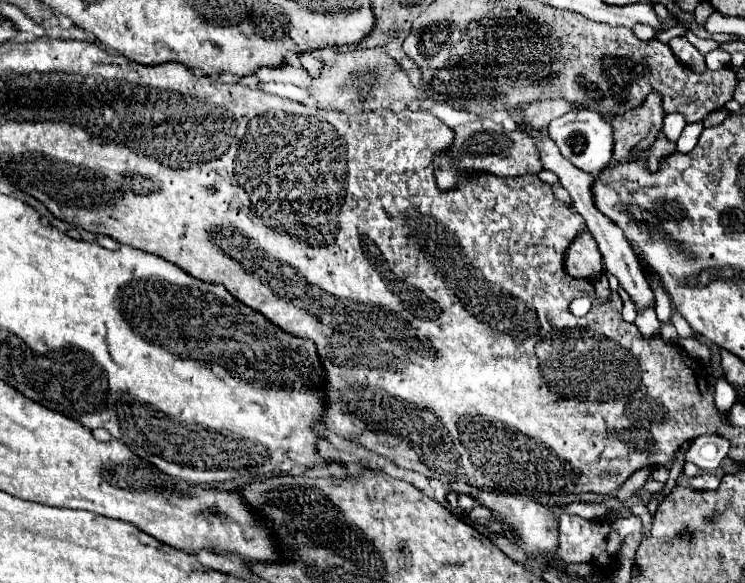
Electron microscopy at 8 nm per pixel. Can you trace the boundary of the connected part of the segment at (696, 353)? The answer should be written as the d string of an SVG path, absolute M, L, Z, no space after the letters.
M680 339L678 343L680 343L680 347L682 347L690 357L700 359L700 361L708 361L708 359L710 359L710 349L708 349L708 345L704 345L704 343L696 341L696 339Z

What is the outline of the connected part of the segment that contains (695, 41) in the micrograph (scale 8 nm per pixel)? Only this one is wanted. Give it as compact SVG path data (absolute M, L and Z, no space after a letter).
M686 31L686 37L688 37L688 41L696 47L696 49L700 49L700 53L702 55L706 55L708 51L714 51L714 49L718 49L718 43L716 41L708 41L708 39L698 39L692 31Z

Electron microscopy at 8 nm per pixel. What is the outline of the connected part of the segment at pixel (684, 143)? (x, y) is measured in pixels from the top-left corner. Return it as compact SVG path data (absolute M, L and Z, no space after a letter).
M688 123L688 125L684 127L684 131L682 131L682 135L680 135L678 141L676 141L678 151L680 151L680 153L690 153L690 151L696 147L702 129L704 129L702 123Z

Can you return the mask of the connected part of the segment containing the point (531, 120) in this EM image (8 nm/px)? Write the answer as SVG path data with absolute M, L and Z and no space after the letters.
M550 99L550 101L540 101L540 103L530 103L526 105L526 111L524 111L524 117L526 117L526 123L534 129L542 129L550 119L558 117L558 115L564 115L568 111L572 111L574 105L568 103L568 101L562 101L562 99Z

